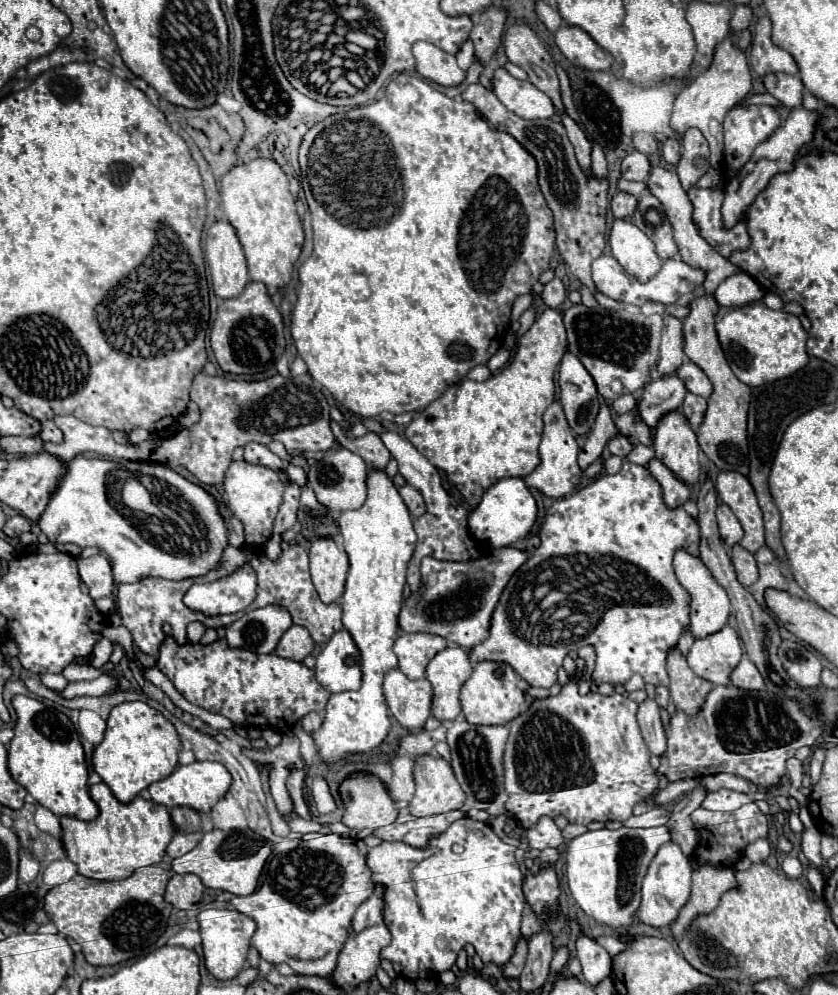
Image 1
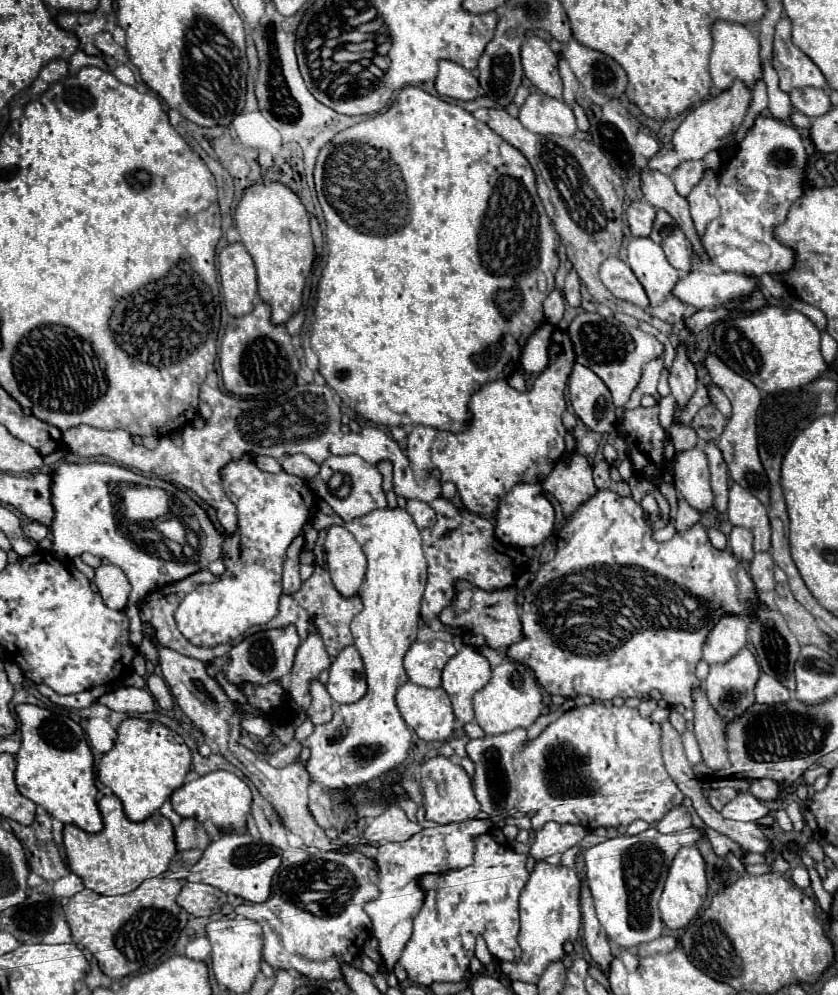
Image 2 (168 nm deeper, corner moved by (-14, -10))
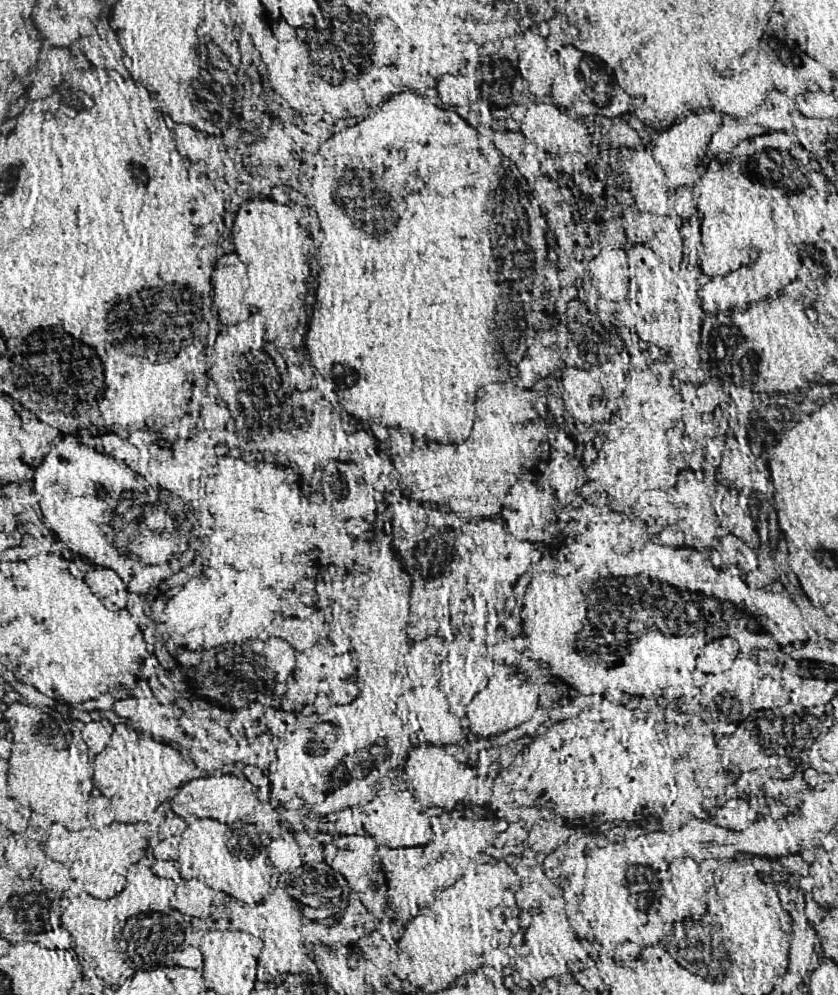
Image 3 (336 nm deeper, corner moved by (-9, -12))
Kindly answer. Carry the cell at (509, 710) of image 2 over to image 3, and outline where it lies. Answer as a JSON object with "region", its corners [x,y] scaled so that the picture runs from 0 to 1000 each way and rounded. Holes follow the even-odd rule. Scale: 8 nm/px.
{"region":[[[593,666],[584,678],[581,688],[572,692],[562,703],[562,707],[557,709],[557,721],[562,723],[562,731],[569,739],[586,741],[605,737],[629,727],[641,711],[643,711],[643,692],[631,682],[631,676],[610,666]]]}

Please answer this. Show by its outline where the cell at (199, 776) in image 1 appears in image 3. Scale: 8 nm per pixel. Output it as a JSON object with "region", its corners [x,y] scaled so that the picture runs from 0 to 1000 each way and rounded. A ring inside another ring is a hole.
{"region":[[[280,779],[268,781],[245,781],[245,783],[228,783],[223,785],[214,799],[206,805],[206,815],[211,821],[216,821],[223,829],[233,827],[235,823],[249,821],[268,829],[285,827],[292,819],[297,819],[297,797],[292,795],[292,789]]]}

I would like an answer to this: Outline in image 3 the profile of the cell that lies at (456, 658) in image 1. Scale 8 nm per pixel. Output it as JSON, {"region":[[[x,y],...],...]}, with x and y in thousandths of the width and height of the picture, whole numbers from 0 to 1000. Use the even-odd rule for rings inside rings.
{"region":[[[545,638],[536,646],[536,654],[533,654],[533,658],[524,670],[524,682],[526,682],[524,692],[531,696],[536,713],[541,719],[545,719],[545,721],[557,719],[557,709],[560,709],[562,701],[581,686],[581,678],[586,676],[586,672],[588,672],[588,662],[584,660],[581,650],[567,646],[557,638]]]}

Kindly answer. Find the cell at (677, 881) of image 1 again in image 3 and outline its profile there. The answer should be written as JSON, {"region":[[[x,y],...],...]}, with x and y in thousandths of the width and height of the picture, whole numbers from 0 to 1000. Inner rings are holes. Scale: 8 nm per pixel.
{"region":[[[822,859],[801,863],[789,899],[789,920],[796,928],[817,924],[820,920],[834,920],[841,916],[844,883],[834,873],[834,867]]]}

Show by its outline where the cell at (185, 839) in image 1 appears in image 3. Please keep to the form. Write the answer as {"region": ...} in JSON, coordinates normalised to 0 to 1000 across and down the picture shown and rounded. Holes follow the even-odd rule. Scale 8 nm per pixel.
{"region":[[[197,863],[197,865],[187,865],[187,867],[183,869],[183,875],[185,875],[185,879],[202,883],[206,877],[214,875],[214,869],[211,869],[211,865],[202,865],[202,863]]]}

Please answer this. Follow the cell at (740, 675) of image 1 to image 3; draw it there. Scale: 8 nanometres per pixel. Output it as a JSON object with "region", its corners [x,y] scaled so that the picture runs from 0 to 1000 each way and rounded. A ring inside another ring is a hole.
{"region":[[[911,680],[901,698],[899,698],[899,711],[903,715],[911,715],[911,713],[927,713],[939,707],[942,707],[942,698],[939,698],[937,690],[932,688],[932,684]]]}

